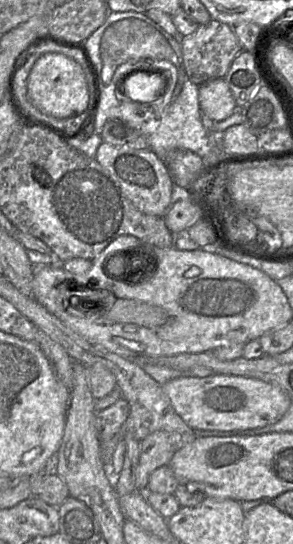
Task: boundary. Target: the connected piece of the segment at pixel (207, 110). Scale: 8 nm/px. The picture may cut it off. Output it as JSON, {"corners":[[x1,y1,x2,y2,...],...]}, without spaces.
{"corners":[[224,78,211,79,199,85,199,106,202,113,214,122,229,118,238,107]]}

